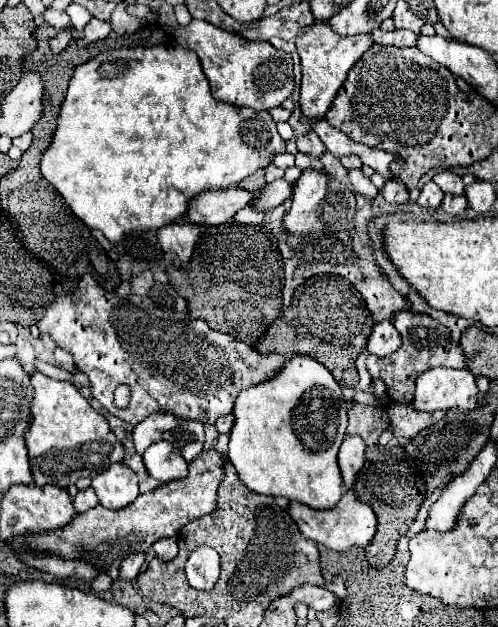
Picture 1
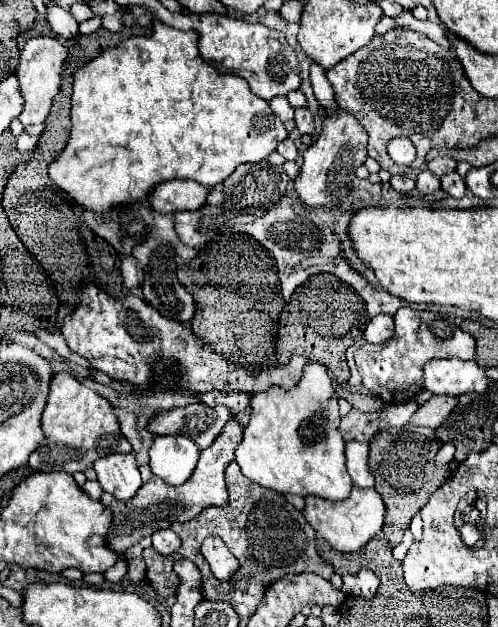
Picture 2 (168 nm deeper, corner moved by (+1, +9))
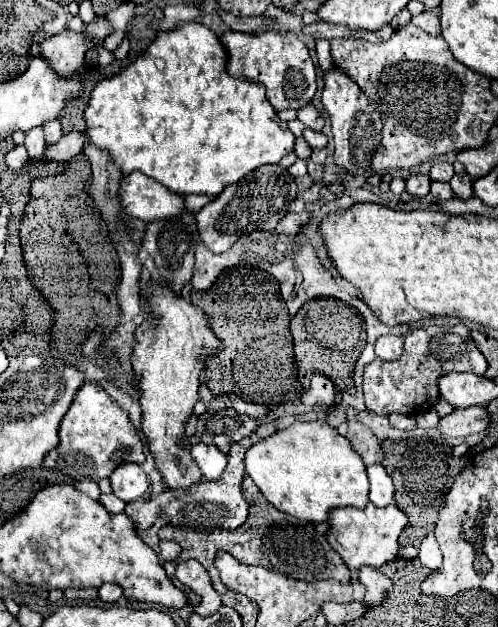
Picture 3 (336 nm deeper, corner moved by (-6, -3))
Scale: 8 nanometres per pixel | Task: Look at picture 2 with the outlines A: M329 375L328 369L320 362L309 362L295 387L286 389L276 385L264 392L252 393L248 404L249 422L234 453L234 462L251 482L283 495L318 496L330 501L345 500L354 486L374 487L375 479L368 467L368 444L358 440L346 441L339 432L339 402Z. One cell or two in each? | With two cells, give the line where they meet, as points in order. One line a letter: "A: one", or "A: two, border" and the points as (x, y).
A: two, border (346, 441), (343, 451), (345, 469), (353, 487)

